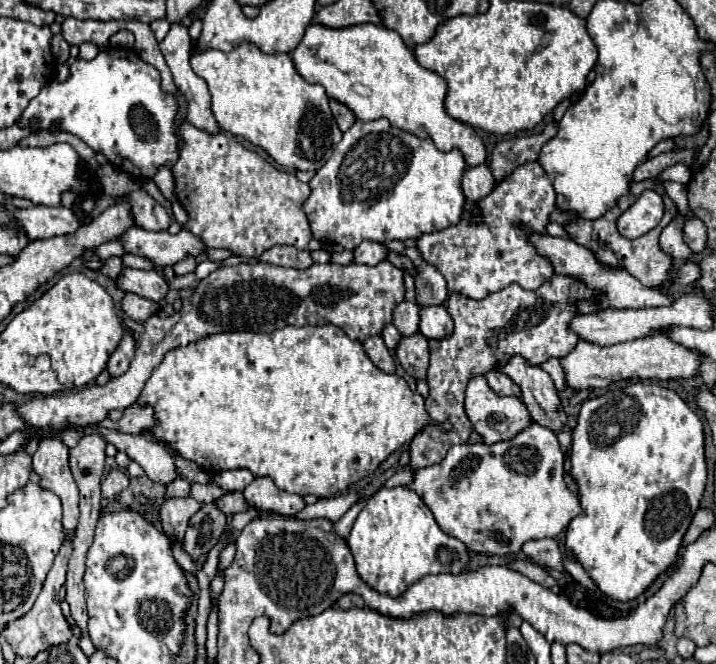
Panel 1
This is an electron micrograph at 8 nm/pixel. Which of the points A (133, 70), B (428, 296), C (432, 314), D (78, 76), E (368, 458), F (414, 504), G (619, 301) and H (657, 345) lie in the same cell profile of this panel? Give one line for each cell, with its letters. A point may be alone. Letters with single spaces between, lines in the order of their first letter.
A D
B
C
E
F
G
H

